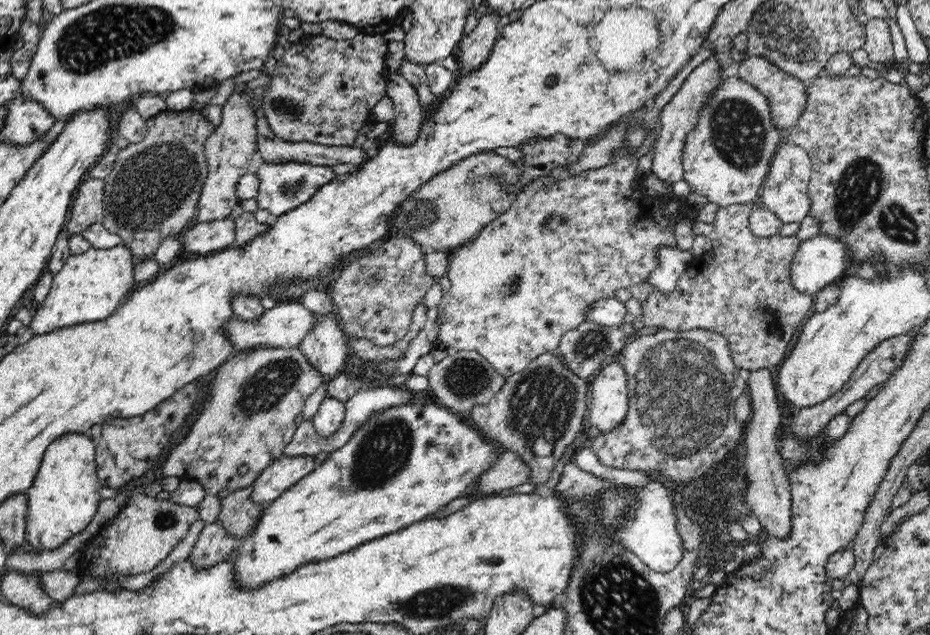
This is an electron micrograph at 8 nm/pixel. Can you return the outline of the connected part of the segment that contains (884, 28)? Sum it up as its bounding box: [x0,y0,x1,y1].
[863,18,895,64]

